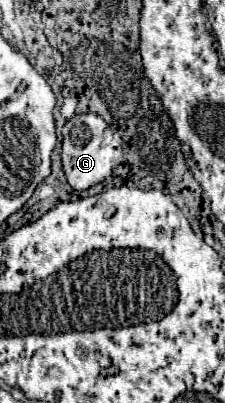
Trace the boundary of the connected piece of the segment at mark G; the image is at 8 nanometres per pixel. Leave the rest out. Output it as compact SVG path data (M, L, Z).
M76 114L62 128L62 166L68 184L74 190L88 190L106 180L112 170L122 164L122 138L110 132L108 124L98 114Z

